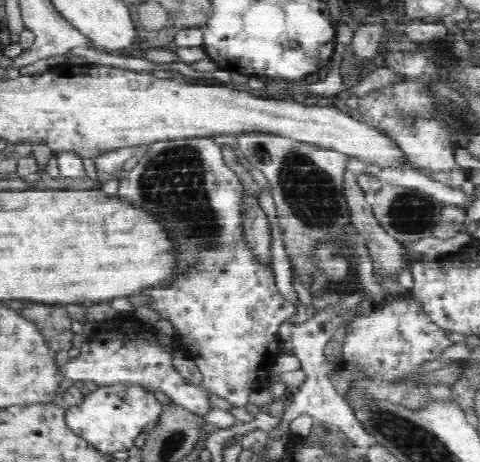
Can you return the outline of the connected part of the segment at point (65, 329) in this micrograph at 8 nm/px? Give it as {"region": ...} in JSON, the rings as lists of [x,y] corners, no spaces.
{"region":[[[28,301],[18,310],[39,326],[52,350],[57,352],[61,349],[62,351],[72,349],[72,338],[75,335],[71,330],[72,319],[63,304]]]}

